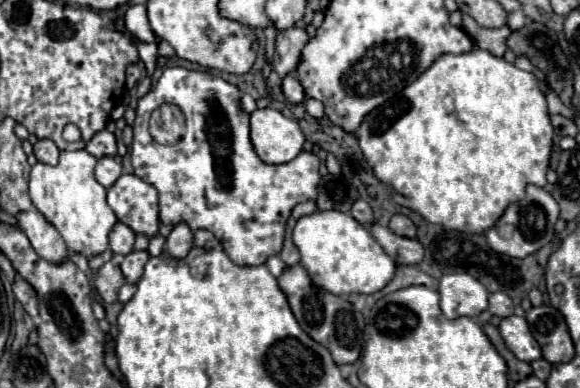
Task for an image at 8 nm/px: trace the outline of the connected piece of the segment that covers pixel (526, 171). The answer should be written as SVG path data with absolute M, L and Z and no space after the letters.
M473 49L469 53L461 53L461 55L441 55L439 59L433 61L433 65L421 73L411 85L407 85L403 89L403 93L387 103L383 103L381 107L377 107L375 111L371 111L363 123L357 129L357 137L359 137L359 145L361 151L367 159L367 163L373 167L373 173L379 181L387 183L393 193L393 200L400 206L417 211L421 217L425 217L431 223L439 223L447 229L453 231L463 231L463 233L485 233L489 227L495 225L495 221L503 215L503 211L507 209L507 205L523 199L525 195L525 187L529 183L535 183L537 187L545 187L547 179L547 167L549 167L549 155L551 155L551 139L553 139L553 125L549 121L549 113L547 113L547 101L543 91L539 89L537 79L527 73L517 69L513 63L507 63L501 57L491 55L489 51L483 49Z

